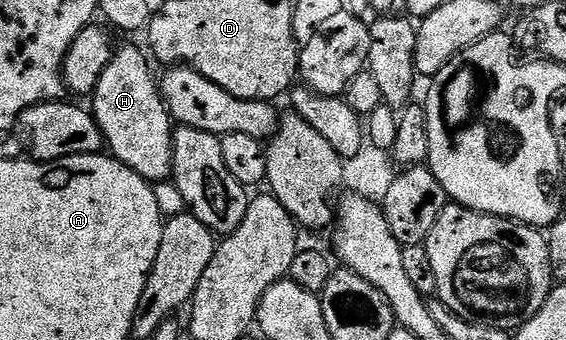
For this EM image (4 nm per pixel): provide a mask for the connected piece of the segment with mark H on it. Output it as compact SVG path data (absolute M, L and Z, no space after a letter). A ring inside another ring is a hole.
M121 46L114 50L109 64L103 69L103 77L99 77L93 90L91 110L105 138L108 154L139 173L139 177L160 185L173 174L175 123L161 100L158 80L149 72L150 60L142 51L137 47Z

